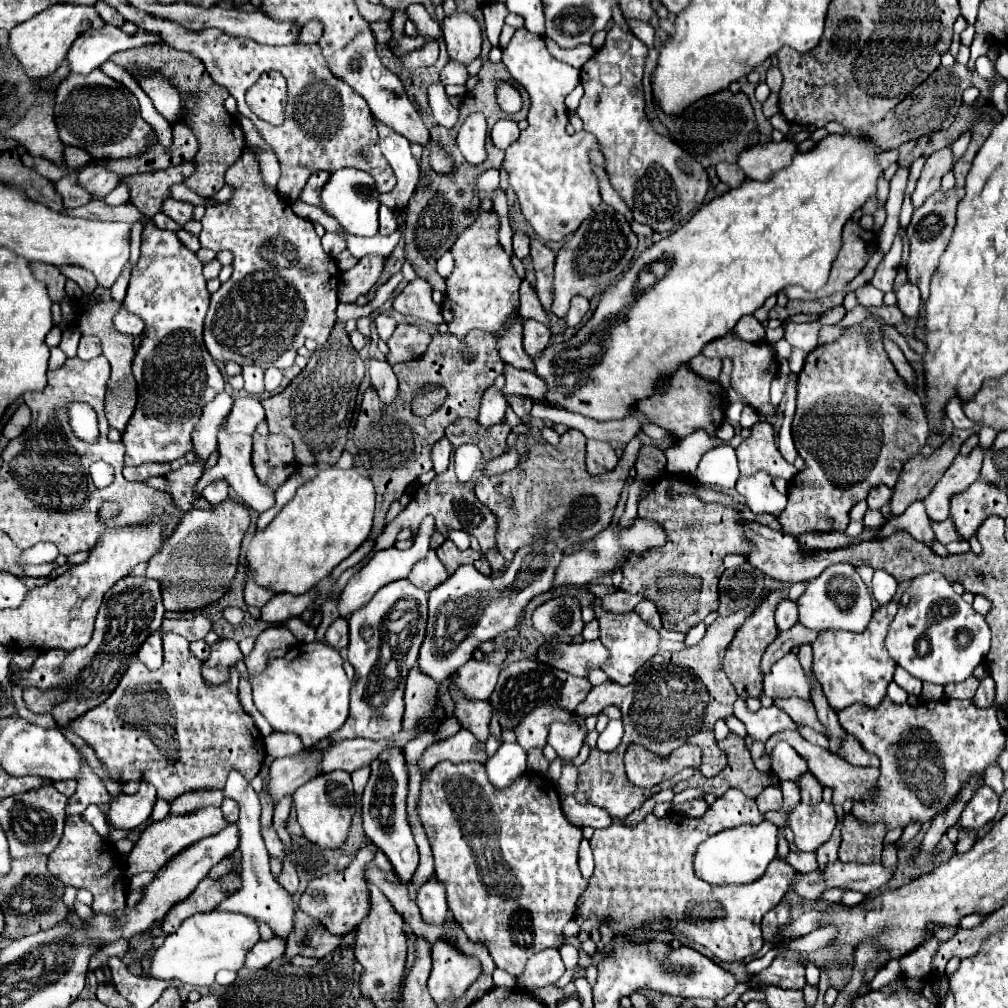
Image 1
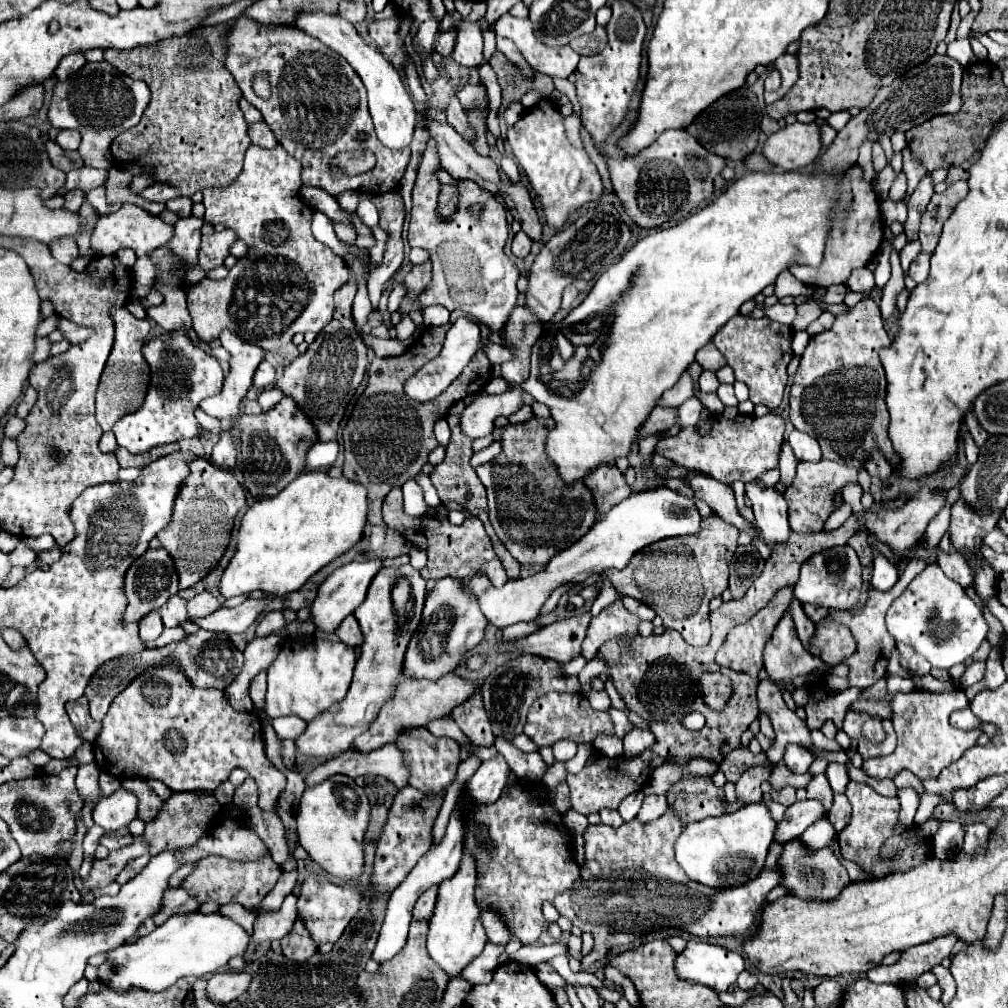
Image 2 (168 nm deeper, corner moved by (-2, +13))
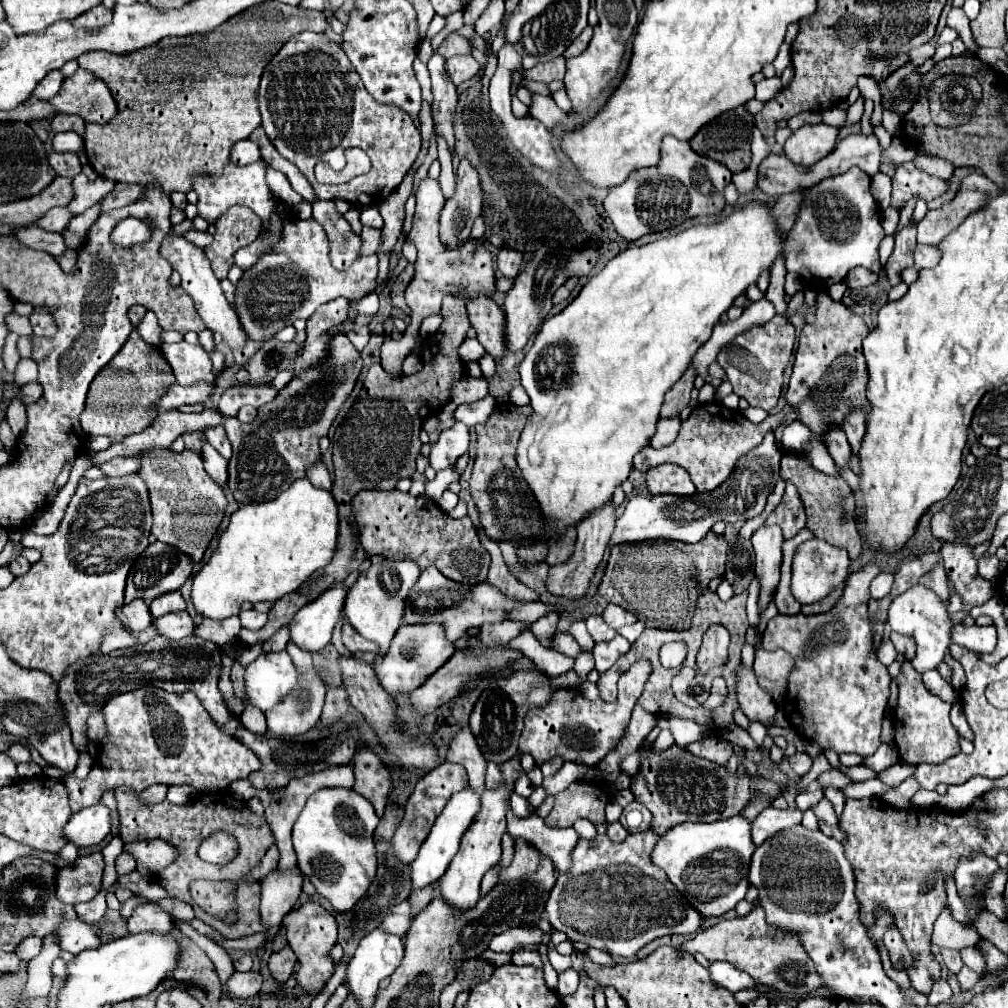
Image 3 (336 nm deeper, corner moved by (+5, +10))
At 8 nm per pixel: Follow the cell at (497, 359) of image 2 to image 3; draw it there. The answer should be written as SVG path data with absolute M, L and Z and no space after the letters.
M467 338L467 340L459 346L459 356L463 358L463 362L479 362L479 360L485 356L485 348L481 346L479 340Z

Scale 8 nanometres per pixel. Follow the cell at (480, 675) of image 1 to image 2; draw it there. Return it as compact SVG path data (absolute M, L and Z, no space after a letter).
M454 673L438 679L436 683L428 683L428 679L412 681L408 677L400 677L394 695L386 701L386 705L382 707L380 715L370 725L370 729L354 741L354 749L360 751L360 753L368 753L368 751L374 751L374 749L378 749L386 743L394 743L394 739L402 733L402 729L426 727L428 721L448 715L454 707L464 703L474 691L476 691L476 687L470 681L464 681Z

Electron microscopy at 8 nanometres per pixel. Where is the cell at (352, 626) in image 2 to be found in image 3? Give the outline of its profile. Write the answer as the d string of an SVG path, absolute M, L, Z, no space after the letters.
M349 622L343 624L343 634L341 634L341 638L343 638L345 648L347 648L351 654L355 654L355 652L377 652L377 644L365 640Z

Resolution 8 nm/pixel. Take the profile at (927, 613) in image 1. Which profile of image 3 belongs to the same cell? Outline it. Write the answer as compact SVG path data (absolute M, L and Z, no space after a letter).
M915 584L907 592L893 598L889 612L887 612L887 624L889 624L891 632L903 634L903 636L909 636L915 640L917 656L911 664L915 666L917 672L935 670L943 662L945 652L949 652L949 646L951 646L951 632L955 628L945 602L937 594L933 594L931 588L927 588L923 584Z

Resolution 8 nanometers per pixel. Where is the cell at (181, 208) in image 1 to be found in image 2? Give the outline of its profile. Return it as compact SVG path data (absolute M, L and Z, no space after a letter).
M154 183L154 185L146 187L140 195L144 199L148 199L148 201L162 201L162 203L166 203L168 199L180 197L180 191L176 187L168 187L168 183Z

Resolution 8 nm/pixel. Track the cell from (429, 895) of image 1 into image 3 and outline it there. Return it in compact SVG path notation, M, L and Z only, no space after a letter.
M405 900L405 902L401 902L399 906L395 906L395 908L391 910L391 914L383 920L381 928L383 928L383 930L387 930L387 932L391 932L391 934L403 936L403 934L409 930L411 922L413 922L411 904Z

